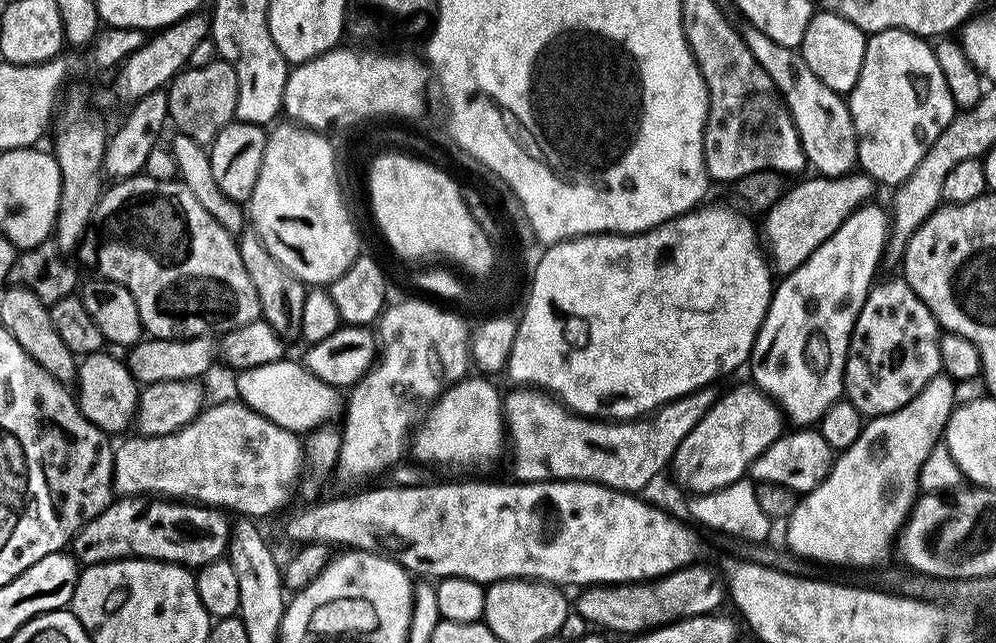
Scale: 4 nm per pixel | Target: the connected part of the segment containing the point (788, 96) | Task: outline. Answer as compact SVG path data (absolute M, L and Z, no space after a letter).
M745 23L743 27L739 29L739 34L746 46L750 46L750 54L754 54L758 66L770 74L774 86L784 98L784 105L792 115L805 161L811 167L813 164L819 175L847 176L858 164L858 142L847 99L841 93L830 90L830 86L826 86L826 82L822 82L822 78L818 78L818 74L806 66L797 49L775 44L753 24Z

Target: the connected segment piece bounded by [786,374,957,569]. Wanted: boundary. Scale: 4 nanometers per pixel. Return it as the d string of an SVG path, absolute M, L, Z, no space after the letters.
M941 374L939 376L935 376L933 380L931 380L931 382L928 383L926 387L924 387L924 389L922 390L922 394L918 394L910 402L906 402L906 406L902 406L902 410L898 410L897 412L891 412L890 414L886 414L885 416L871 417L871 419L869 419L867 423L865 423L864 429L862 430L862 434L858 434L858 442L854 442L854 446L850 446L848 449L846 449L846 451L839 453L839 455L835 457L834 463L832 465L832 469L830 470L830 474L826 477L826 479L824 479L824 481L821 482L820 485L818 485L818 487L814 491L807 493L807 495L805 495L803 499L801 499L799 503L797 503L796 508L792 512L792 515L788 517L786 521L786 527L788 527L788 541L786 541L786 544L787 544L787 547L791 549L791 551L794 553L794 555L799 556L801 560L815 562L817 565L819 565L818 563L837 564L837 566L840 568L872 568L873 567L872 569L875 569L877 566L880 566L880 565L875 566L875 564L882 563L883 560L886 559L888 555L890 554L893 555L894 545L899 537L900 530L901 528L904 527L905 524L907 524L908 516L910 515L910 513L912 513L912 506L913 504L916 503L918 499L918 493L920 492L920 471L922 470L922 462L926 462L926 458L929 456L930 450L934 447L934 445L941 443L942 437L944 435L944 429L947 428L948 426L948 420L950 419L950 417L952 417L952 413L954 409L957 407L956 399L954 398L955 385L956 385L956 381L953 380L952 377L947 374Z

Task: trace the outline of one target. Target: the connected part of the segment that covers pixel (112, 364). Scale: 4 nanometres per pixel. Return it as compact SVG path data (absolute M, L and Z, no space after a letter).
M107 351L91 352L79 361L74 392L78 397L80 413L94 426L101 428L106 434L112 432L127 433L133 427L136 418L136 407L140 404L141 385L130 374L127 363L123 359L115 360L107 356Z

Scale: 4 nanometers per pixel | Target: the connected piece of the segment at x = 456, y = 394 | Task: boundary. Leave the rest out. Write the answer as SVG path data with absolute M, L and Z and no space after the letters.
M483 375L474 376L447 388L428 409L410 437L413 461L421 465L441 464L444 468L476 468L479 464L488 468L503 452L505 455L506 425L501 389L496 389L488 381L491 379Z

